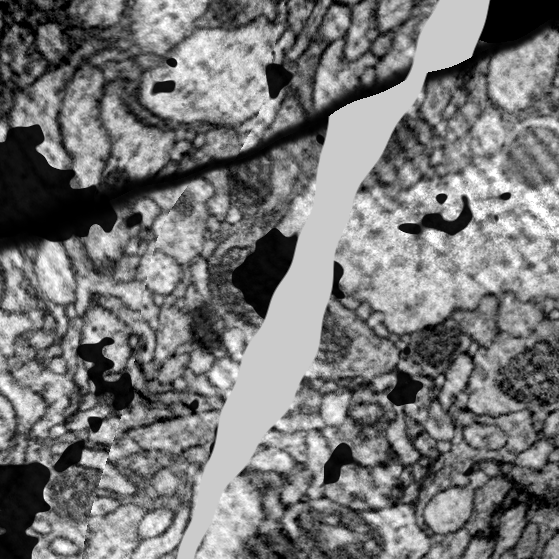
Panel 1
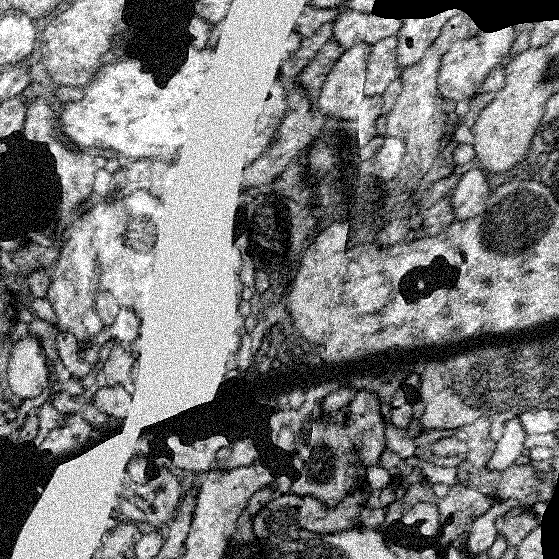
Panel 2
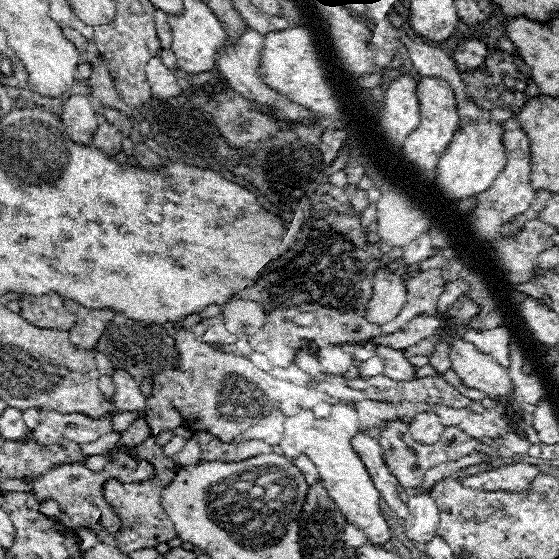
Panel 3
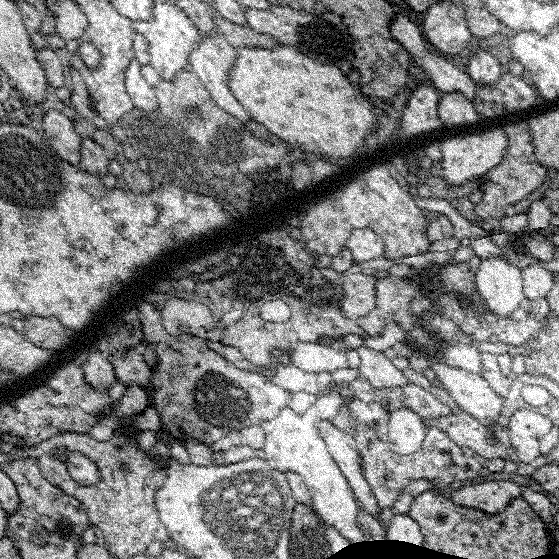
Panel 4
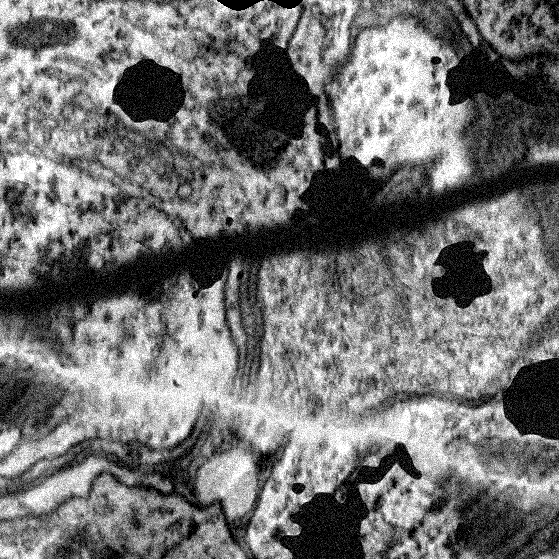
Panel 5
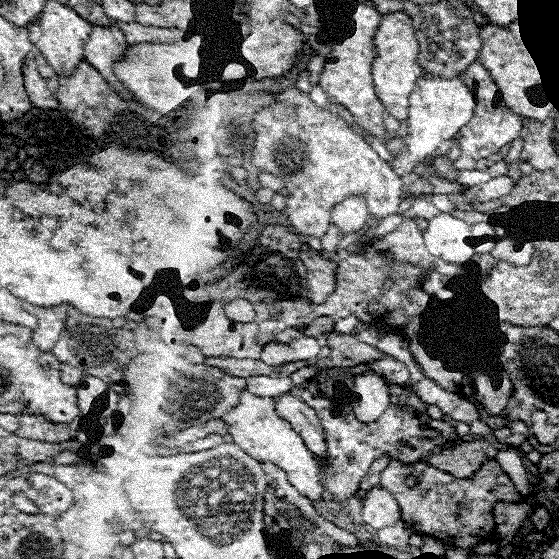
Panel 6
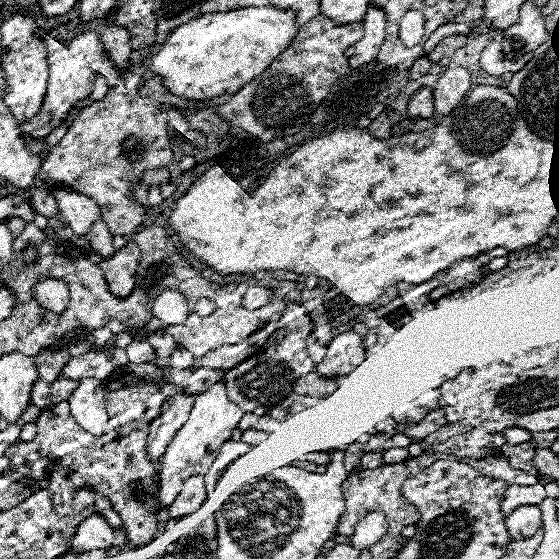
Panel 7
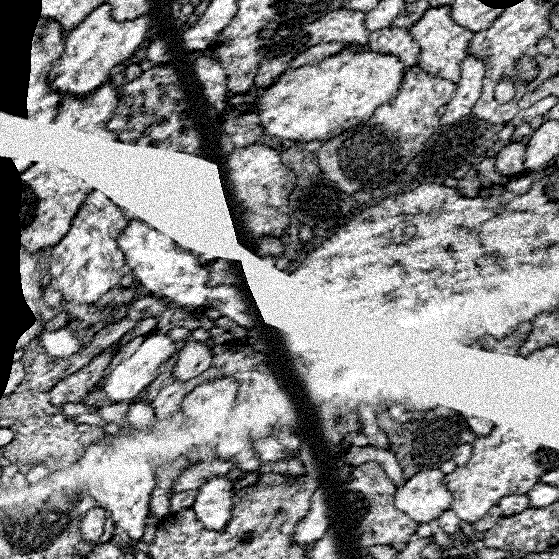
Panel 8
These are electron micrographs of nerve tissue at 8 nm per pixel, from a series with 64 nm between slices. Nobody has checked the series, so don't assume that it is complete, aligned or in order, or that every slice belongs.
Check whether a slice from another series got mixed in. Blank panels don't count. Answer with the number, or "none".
5

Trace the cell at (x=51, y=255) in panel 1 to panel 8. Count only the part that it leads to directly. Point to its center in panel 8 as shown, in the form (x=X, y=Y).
(x=129, y=378)

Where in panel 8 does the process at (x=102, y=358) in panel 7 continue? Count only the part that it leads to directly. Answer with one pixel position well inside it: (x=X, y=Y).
(x=191, y=480)

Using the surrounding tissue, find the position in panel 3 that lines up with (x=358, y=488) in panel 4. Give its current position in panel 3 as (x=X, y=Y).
(x=377, y=477)

